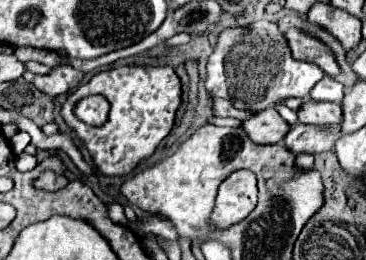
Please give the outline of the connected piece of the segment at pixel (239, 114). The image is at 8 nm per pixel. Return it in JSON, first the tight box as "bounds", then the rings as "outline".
{"bounds":[212,98,252,120],"outline":[[[214,98],[212,100],[212,112],[214,116],[222,116],[222,118],[238,118],[238,120],[246,120],[250,118],[252,114],[250,112],[242,112],[242,110],[234,110],[232,104],[228,100],[220,100],[220,98]]]}

